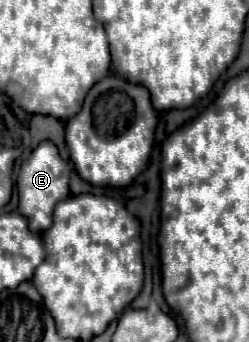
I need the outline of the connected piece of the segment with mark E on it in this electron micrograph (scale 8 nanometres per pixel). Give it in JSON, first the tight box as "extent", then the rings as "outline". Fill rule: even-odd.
{"extent":[17,141,69,233],"outline":[[[43,141],[29,159],[21,165],[19,179],[17,179],[17,191],[19,191],[19,213],[27,217],[29,229],[33,233],[43,233],[49,229],[53,219],[53,209],[57,201],[63,201],[69,197],[69,165],[59,157],[59,151],[53,143]]]}

